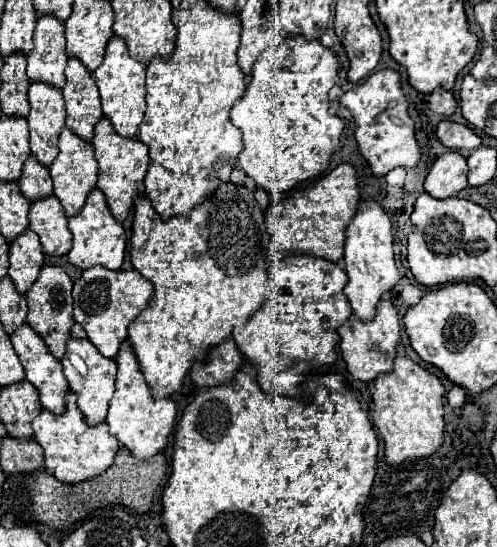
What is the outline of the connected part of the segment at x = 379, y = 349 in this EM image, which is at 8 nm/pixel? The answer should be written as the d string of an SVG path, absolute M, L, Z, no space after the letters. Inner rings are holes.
M380 301L376 307L376 317L372 321L360 321L358 317L348 317L346 323L338 329L342 357L348 365L348 371L354 379L364 383L374 381L376 375L392 371L392 361L396 357L396 345L400 343L400 319L392 301Z

